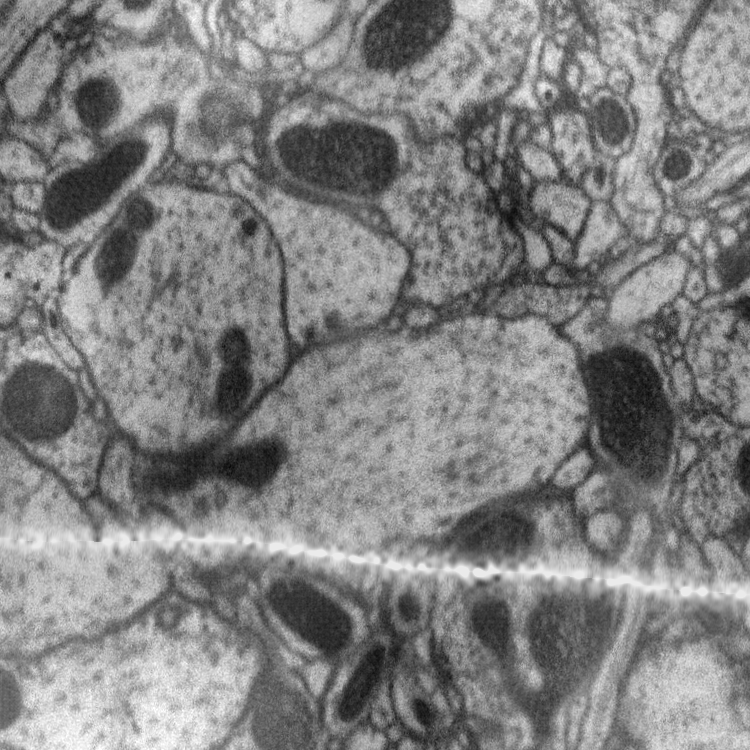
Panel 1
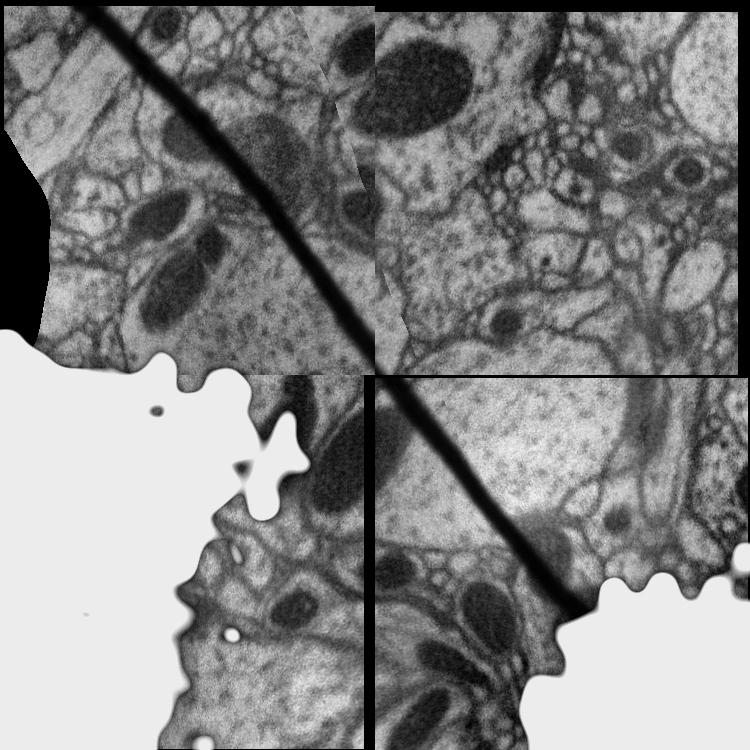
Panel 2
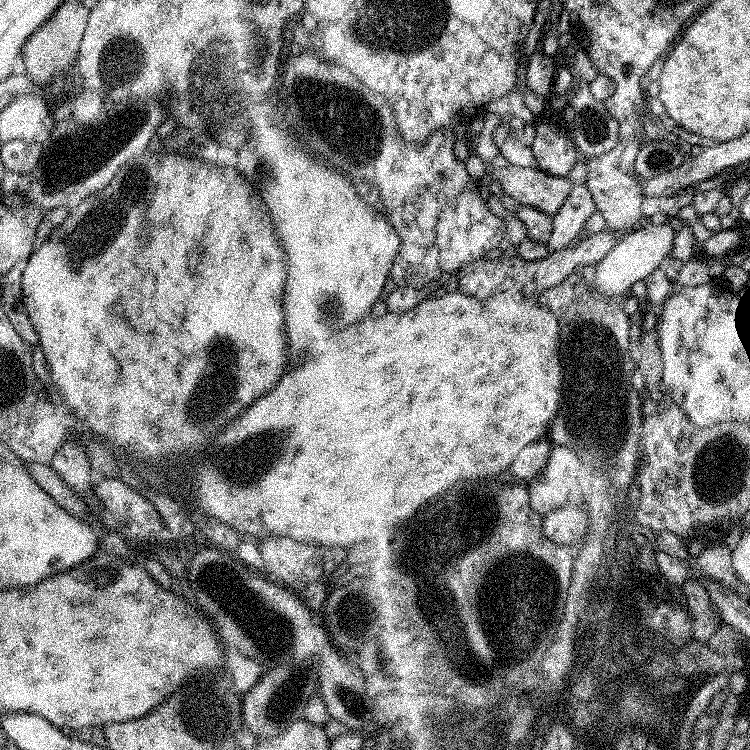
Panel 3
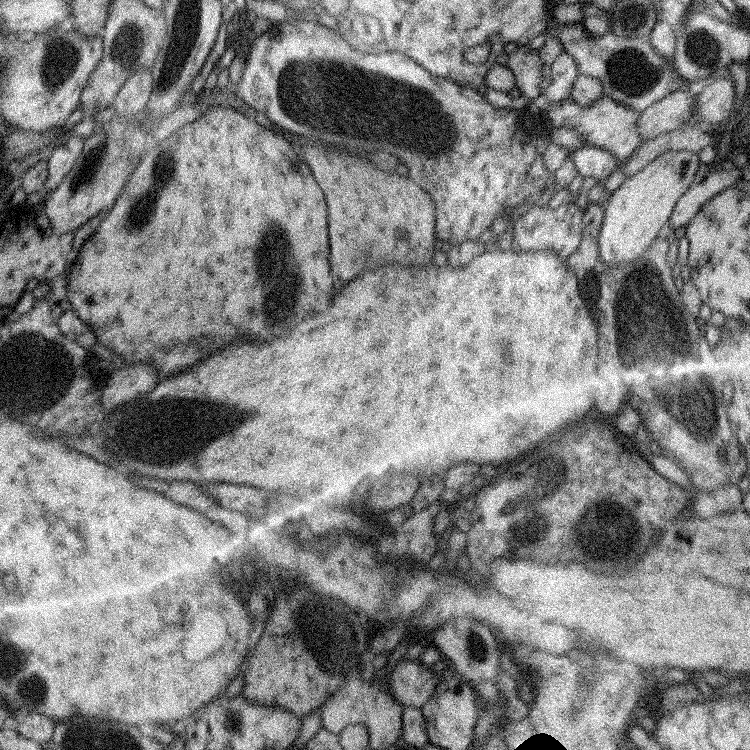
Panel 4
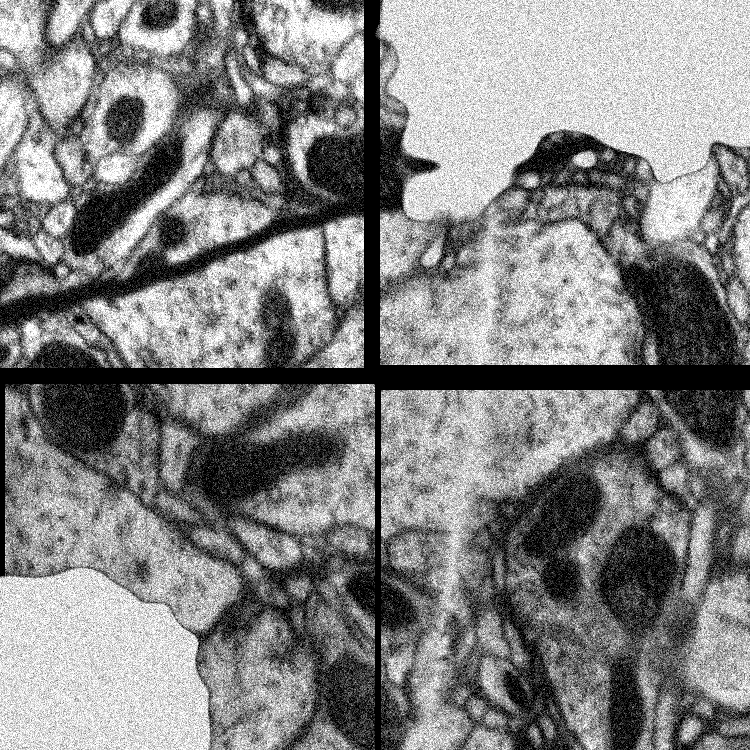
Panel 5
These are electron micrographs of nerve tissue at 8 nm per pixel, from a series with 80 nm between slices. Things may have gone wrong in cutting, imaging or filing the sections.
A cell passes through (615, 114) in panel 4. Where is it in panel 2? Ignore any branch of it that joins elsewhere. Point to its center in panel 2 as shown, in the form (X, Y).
(536, 208)

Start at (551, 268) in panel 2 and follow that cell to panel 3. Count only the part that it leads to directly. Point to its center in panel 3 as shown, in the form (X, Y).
(538, 226)

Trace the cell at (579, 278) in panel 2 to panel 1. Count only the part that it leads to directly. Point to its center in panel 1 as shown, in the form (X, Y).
(603, 229)

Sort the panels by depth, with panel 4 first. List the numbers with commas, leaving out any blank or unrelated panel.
4, 5, 1, 3, 2

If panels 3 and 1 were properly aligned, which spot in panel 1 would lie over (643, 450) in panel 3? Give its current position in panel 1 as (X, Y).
(683, 452)

